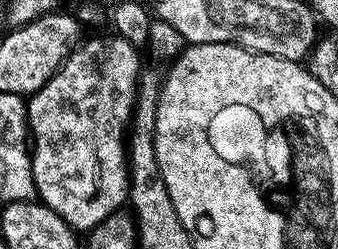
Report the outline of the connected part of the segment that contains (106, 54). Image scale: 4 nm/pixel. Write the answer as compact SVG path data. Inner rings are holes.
M115 33L105 39L87 39L26 103L36 195L77 233L91 231L125 206L126 136L142 70L137 44Z

